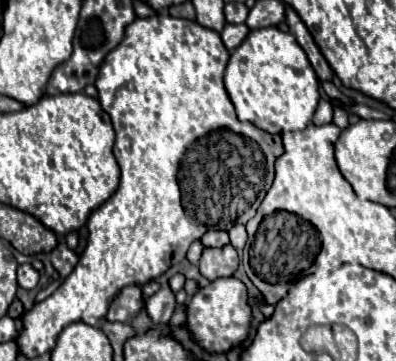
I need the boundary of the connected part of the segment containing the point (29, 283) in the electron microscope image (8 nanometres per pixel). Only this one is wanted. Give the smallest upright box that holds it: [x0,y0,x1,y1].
[17,264,39,290]

